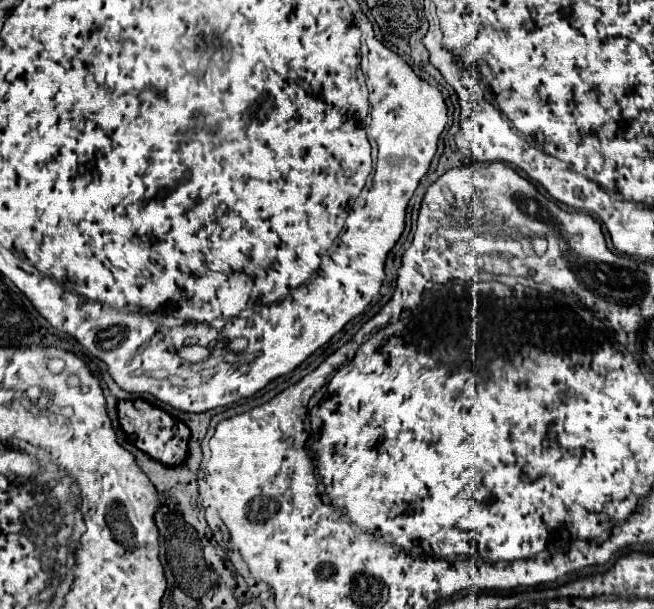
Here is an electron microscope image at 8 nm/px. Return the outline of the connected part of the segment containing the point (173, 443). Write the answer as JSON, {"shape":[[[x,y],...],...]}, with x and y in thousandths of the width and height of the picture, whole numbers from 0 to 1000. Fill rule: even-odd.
{"shape":[[[214,654],[211,657],[180,657],[177,673],[180,673],[183,703],[193,709],[193,719],[199,729],[220,739],[226,749],[232,749],[235,755],[245,755],[254,765],[269,765],[284,752],[291,706],[275,690],[269,690],[266,683],[245,673],[242,667],[232,667],[229,660],[214,657]]]}

